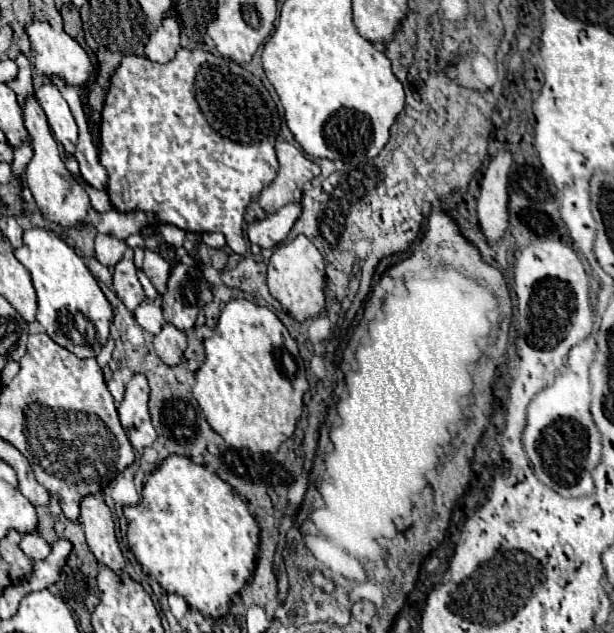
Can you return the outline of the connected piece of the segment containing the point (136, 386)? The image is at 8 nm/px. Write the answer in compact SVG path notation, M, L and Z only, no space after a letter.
M135 373L133 379L127 383L125 399L119 405L119 419L125 429L137 427L143 421L149 421L147 401L149 401L147 377L143 373Z

